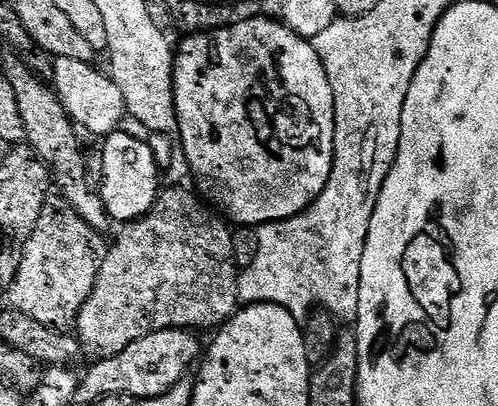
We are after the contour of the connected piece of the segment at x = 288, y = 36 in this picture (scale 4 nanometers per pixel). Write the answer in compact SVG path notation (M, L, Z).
M271 16L243 18L232 21L230 26L223 26L219 30L208 30L202 34L184 37L182 39L184 42L180 46L178 43L175 56L175 107L179 121L177 142L189 160L190 177L193 182L195 178L196 184L199 185L198 193L216 211L222 212L232 223L256 228L264 226L266 222L280 222L292 218L305 208L309 208L309 204L313 204L313 200L317 200L317 196L325 192L325 184L329 184L329 172L333 172L335 159L335 101L329 76L325 76L325 68L317 56L314 45L297 32L291 31L282 20L274 22L273 18Z

